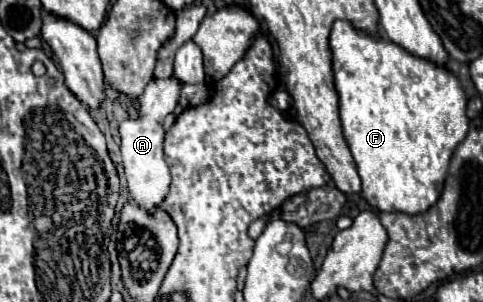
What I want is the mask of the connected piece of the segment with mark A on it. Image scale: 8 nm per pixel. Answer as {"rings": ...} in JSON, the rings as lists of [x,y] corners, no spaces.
{"rings":[[[163,78],[163,80],[151,80],[143,94],[137,96],[139,108],[135,118],[127,118],[119,124],[119,136],[121,136],[121,160],[125,168],[125,178],[129,192],[133,200],[137,200],[145,210],[155,212],[155,208],[161,204],[161,200],[169,192],[169,166],[163,156],[163,140],[165,140],[165,130],[163,130],[163,120],[169,112],[175,110],[177,100],[181,94],[181,86],[175,78]]]}

